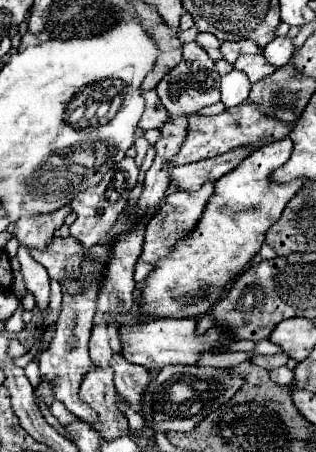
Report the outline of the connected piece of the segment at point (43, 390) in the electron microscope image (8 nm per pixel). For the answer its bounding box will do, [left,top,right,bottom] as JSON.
[35,381,53,407]

